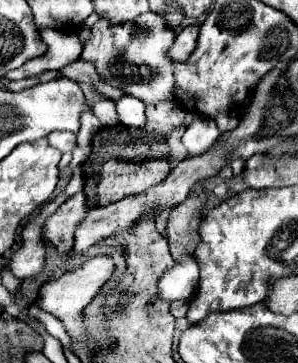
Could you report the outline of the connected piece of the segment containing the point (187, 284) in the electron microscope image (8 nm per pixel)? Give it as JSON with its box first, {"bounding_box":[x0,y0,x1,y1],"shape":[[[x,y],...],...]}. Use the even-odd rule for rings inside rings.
{"bounding_box":[157,256,199,302],"shape":[[[181,256],[181,260],[177,260],[175,266],[161,276],[157,284],[159,298],[167,302],[189,300],[189,296],[193,296],[193,292],[197,290],[197,280],[199,280],[197,262],[191,256]]]}

